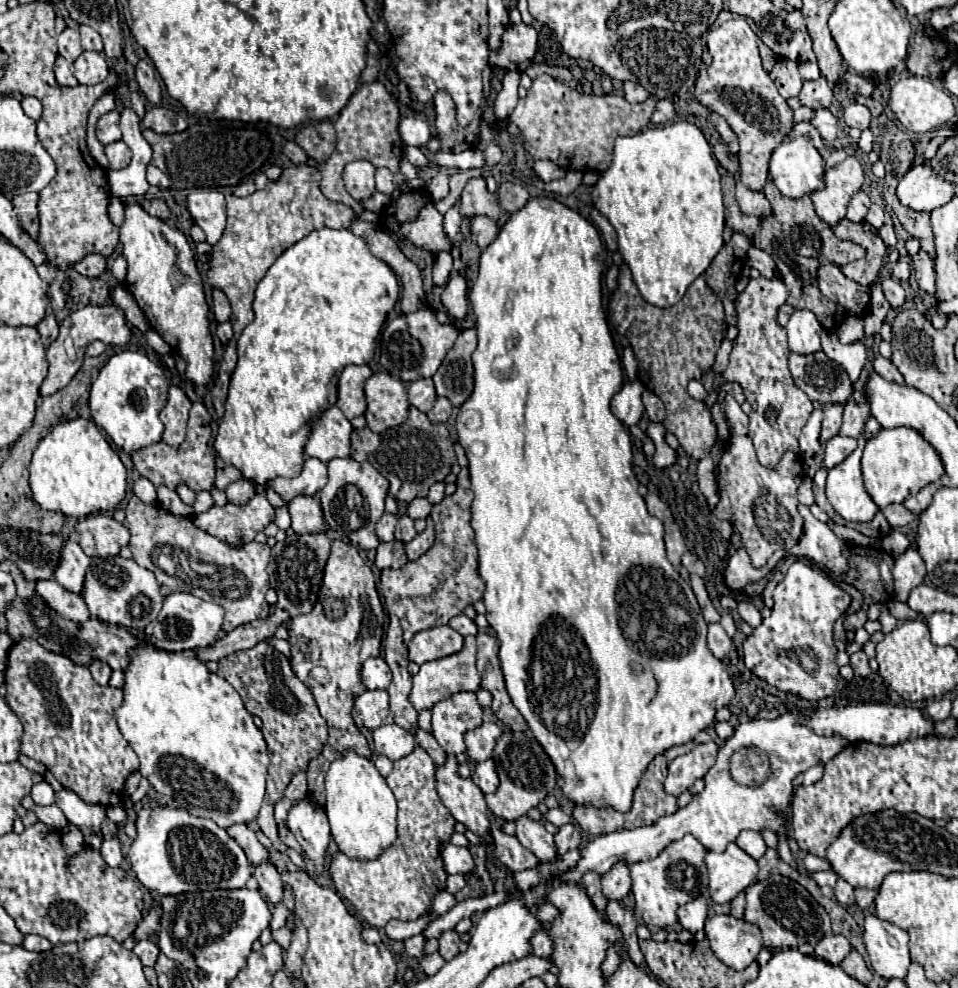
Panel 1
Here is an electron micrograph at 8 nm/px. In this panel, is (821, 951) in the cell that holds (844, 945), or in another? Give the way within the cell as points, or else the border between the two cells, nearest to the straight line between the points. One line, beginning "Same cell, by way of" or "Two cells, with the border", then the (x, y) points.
Same cell, by way of (834, 955)

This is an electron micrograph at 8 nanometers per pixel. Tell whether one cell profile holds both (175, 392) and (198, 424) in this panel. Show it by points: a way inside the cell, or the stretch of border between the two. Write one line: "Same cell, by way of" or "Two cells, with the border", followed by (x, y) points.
Two cells, with the border (162, 441), (174, 448), (178, 448), (184, 442), (193, 400)

